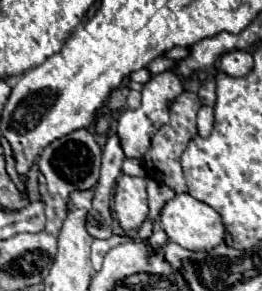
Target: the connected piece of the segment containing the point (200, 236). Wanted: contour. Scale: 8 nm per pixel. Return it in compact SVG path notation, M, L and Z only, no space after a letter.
M177 194L163 206L161 226L167 232L171 242L175 242L187 250L193 250L193 252L209 252L215 246L219 246L225 236L225 226L223 226L219 212L205 202L199 202L191 194Z

